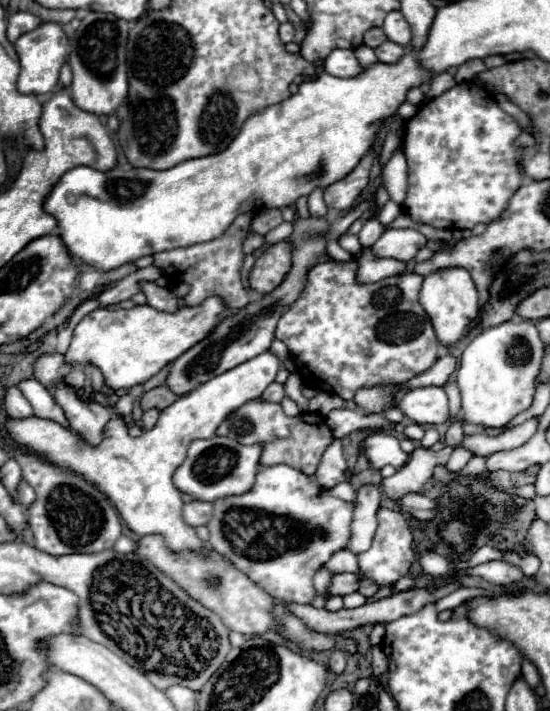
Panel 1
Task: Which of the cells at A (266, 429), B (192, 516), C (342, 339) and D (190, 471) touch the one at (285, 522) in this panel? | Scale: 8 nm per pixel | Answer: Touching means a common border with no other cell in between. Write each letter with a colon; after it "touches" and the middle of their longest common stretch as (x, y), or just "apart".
A: touches (289, 465)
B: touches (211, 515)
C: apart
D: touches (241, 493)

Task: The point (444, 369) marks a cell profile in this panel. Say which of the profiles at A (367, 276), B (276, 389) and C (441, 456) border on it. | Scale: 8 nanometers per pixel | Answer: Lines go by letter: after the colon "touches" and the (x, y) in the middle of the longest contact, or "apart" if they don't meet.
A: apart
B: apart
C: apart

